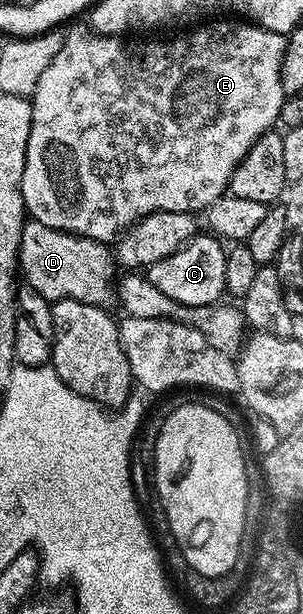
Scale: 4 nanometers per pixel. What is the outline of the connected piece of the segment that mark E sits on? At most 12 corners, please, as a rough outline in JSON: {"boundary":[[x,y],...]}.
{"boundary":[[66,33],[28,217],[201,212],[278,125],[286,35]]}

